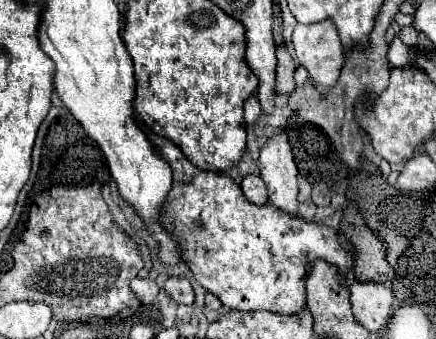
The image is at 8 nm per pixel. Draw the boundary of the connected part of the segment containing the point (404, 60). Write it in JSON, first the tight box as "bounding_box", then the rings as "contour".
{"bounding_box":[388,38,420,66],"contour":[[[394,38],[394,42],[390,44],[390,50],[388,50],[388,62],[392,66],[416,66],[418,54],[420,52],[416,48],[410,48],[400,38]]]}

